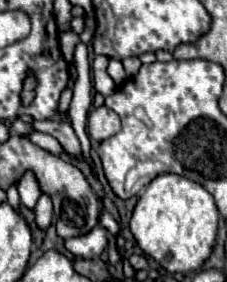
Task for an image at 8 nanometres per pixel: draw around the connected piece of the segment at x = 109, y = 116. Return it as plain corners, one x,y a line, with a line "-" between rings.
106,106
94,108
88,116
88,134
92,140
100,142
104,138
110,138
120,130
120,118
116,112
108,110

